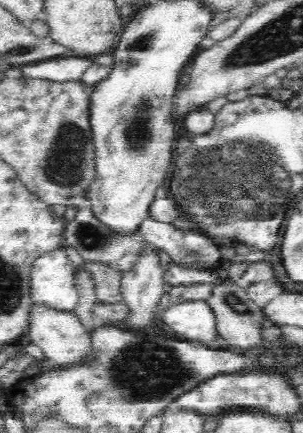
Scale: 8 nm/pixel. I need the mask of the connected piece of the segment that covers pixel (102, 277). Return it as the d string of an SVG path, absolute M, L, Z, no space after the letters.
M83 261L82 267L93 280L96 303L111 305L121 302L121 292L119 291L121 272L112 270L108 265L93 261Z

